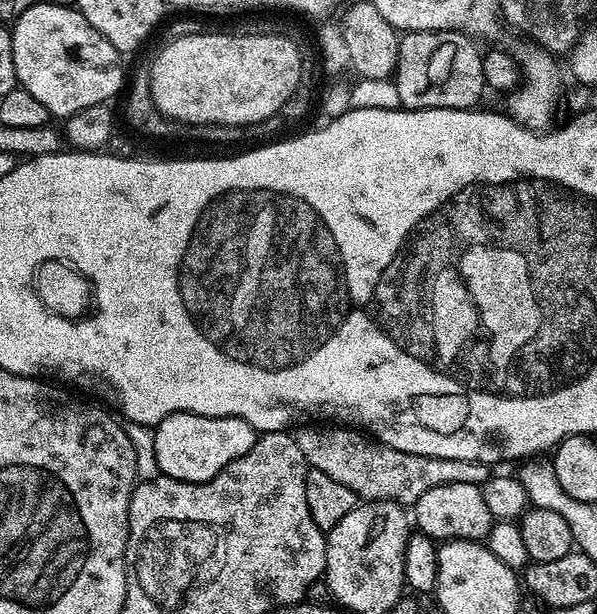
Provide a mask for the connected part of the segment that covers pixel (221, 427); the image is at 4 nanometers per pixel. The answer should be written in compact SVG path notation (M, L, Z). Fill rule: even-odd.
M176 411L164 417L153 428L153 433L159 472L189 483L203 483L216 477L216 473L223 471L232 461L244 457L256 438L254 427L248 425L246 419L231 415L208 417L191 411Z

